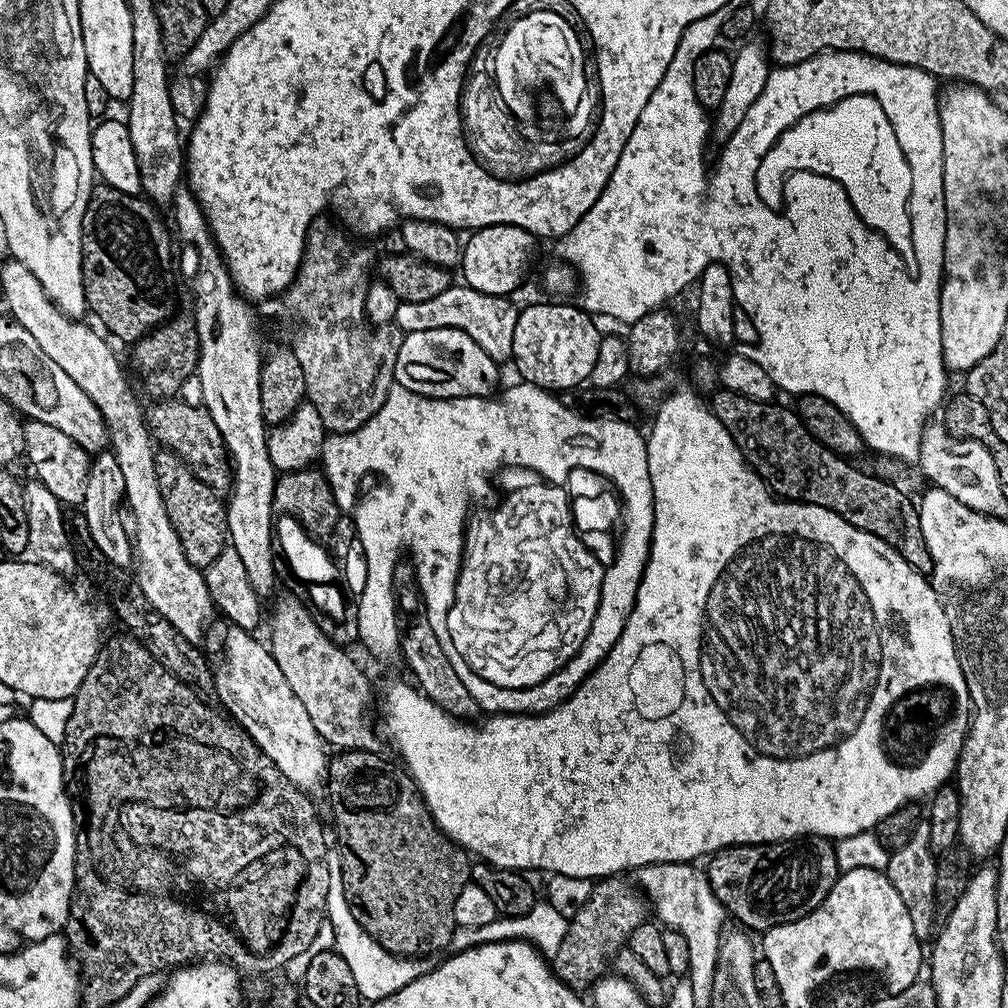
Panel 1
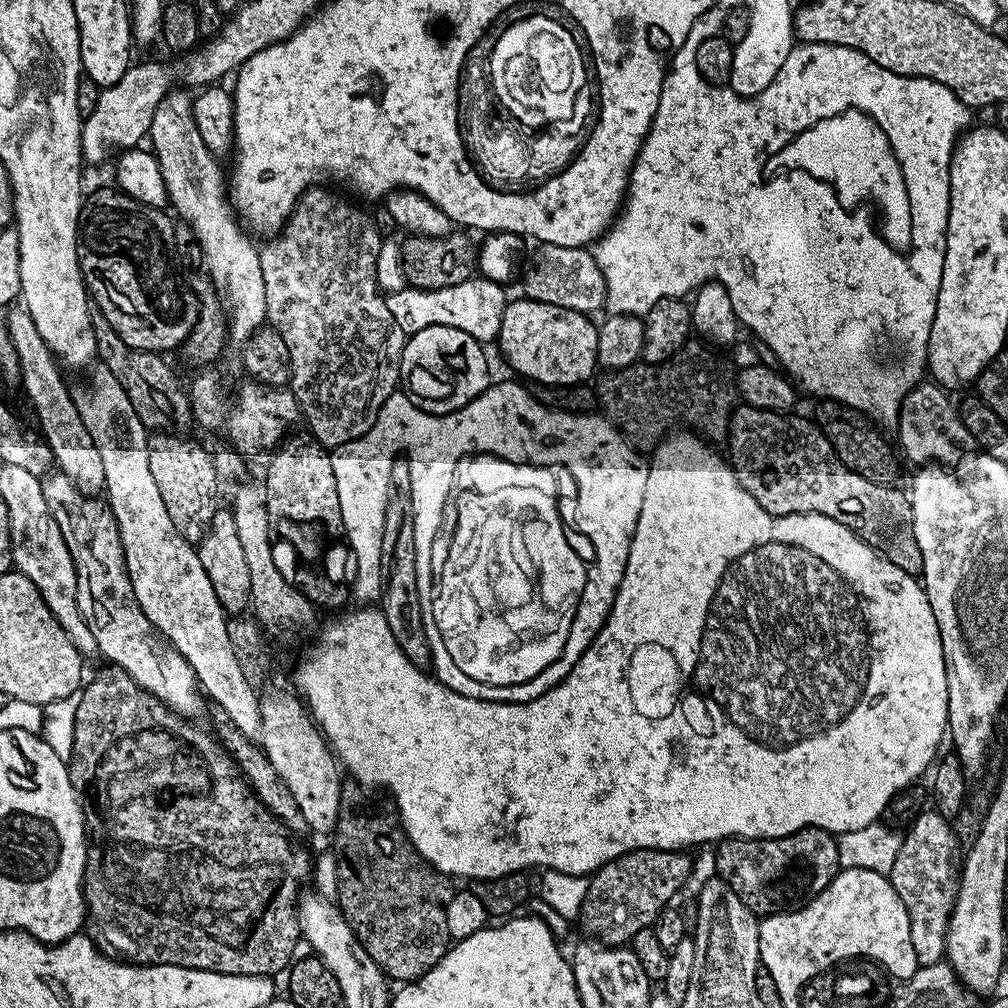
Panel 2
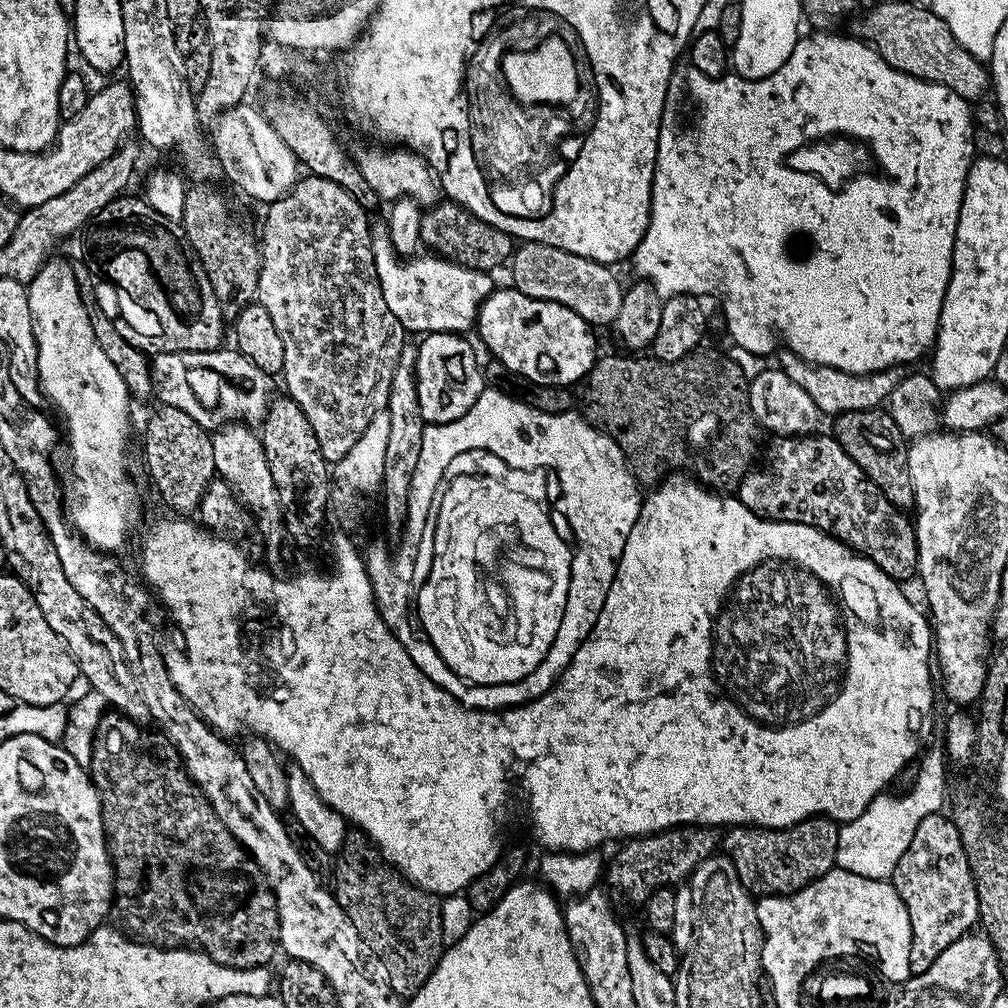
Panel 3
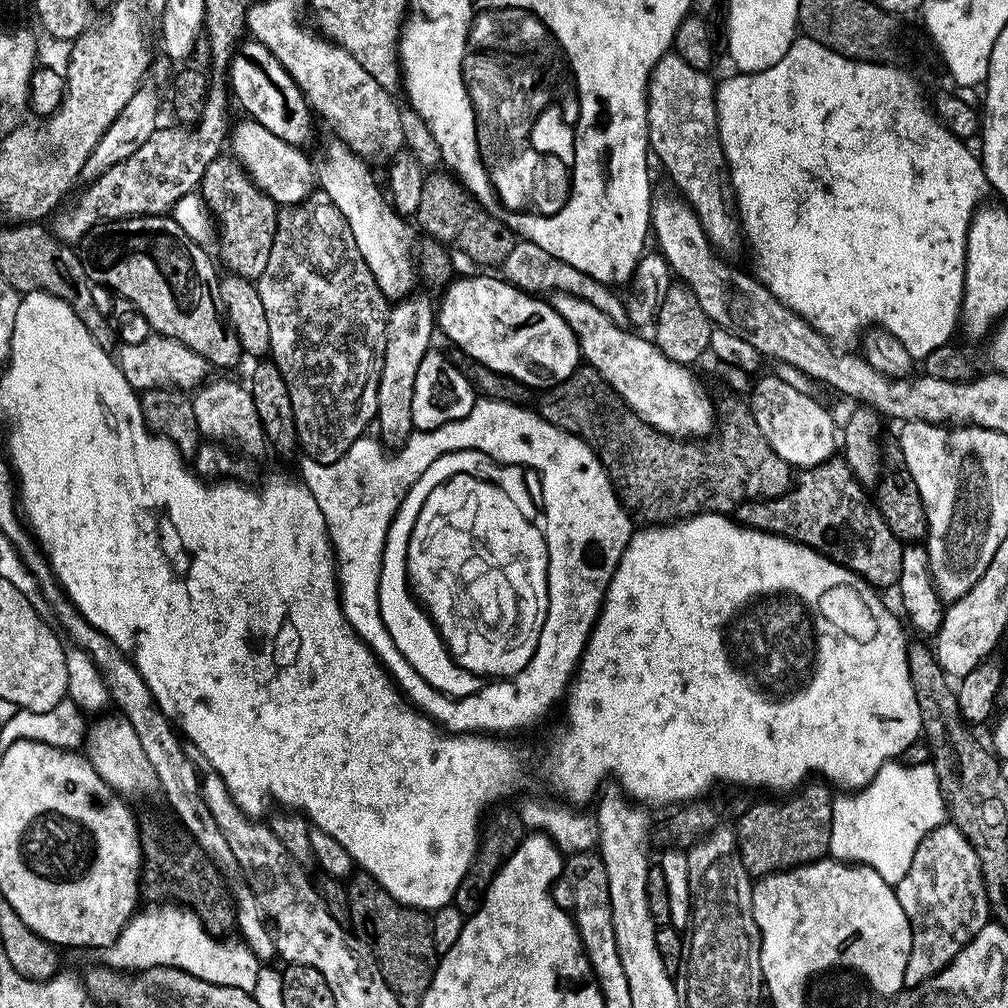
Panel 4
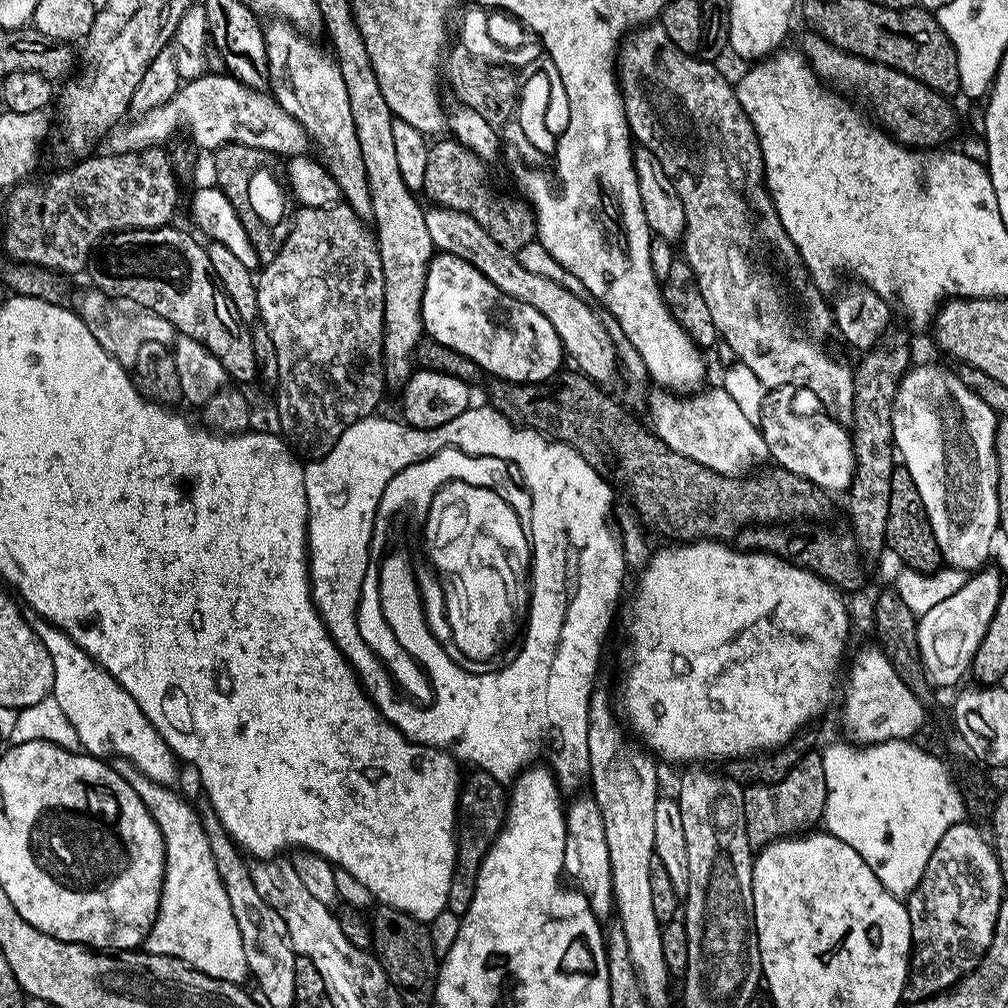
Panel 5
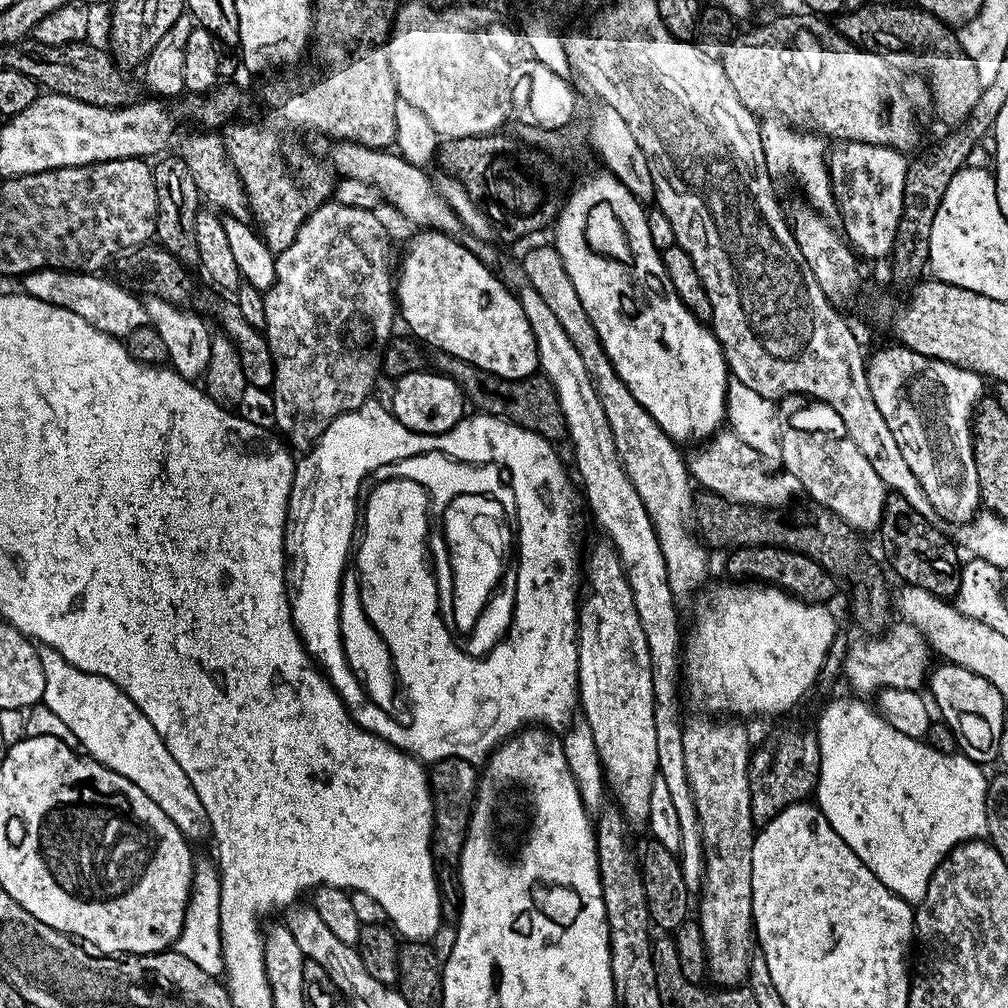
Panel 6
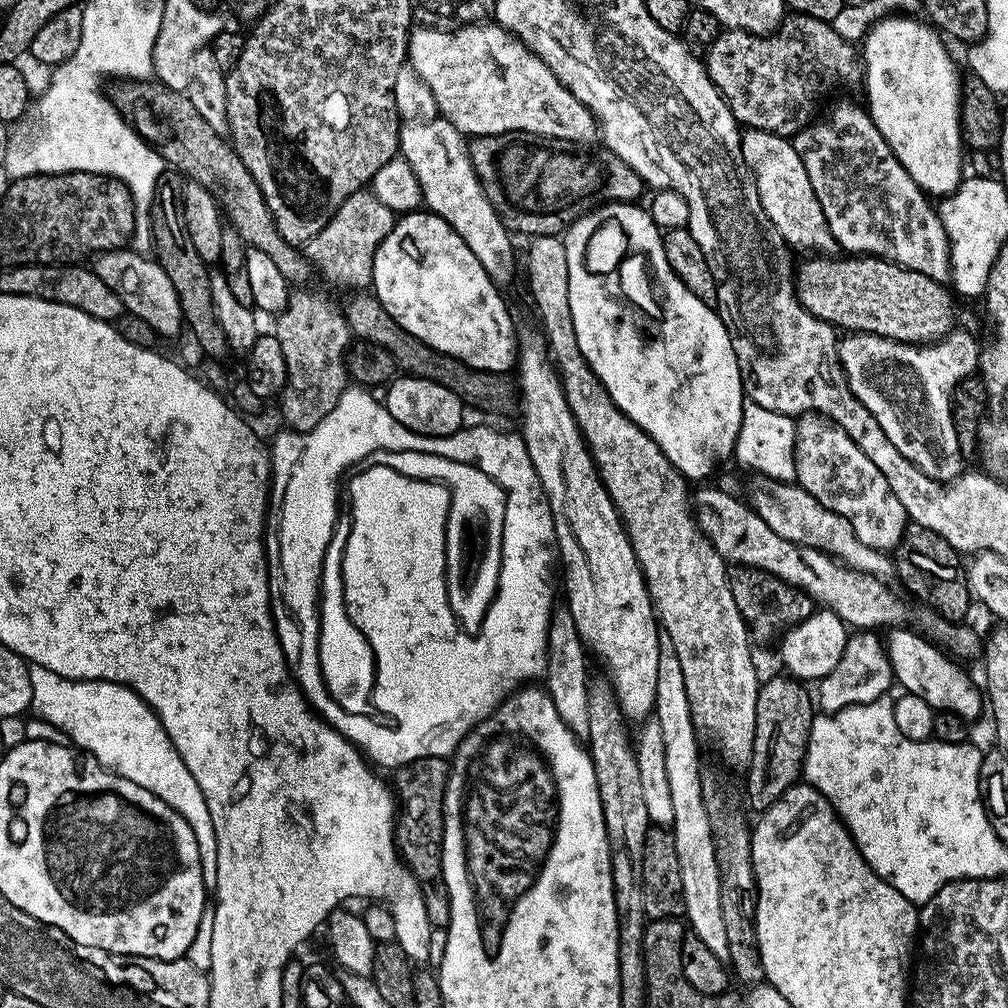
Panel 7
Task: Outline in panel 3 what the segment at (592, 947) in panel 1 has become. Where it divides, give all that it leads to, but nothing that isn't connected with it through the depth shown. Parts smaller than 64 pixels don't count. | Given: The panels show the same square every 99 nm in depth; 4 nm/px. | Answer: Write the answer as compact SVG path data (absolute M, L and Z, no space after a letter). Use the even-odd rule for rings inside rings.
M701 824L680 825L650 836L631 837L619 847L621 849L605 869L607 887L614 894L624 896L626 901L643 905L654 888L676 886L687 881L701 862L717 853L721 840L719 829Z

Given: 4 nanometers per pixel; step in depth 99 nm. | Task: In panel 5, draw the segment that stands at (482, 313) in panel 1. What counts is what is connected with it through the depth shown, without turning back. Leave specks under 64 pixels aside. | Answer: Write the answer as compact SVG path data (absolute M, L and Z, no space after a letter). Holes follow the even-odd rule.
M272 22L263 29L264 49L268 59L266 69L270 81L271 95L301 124L306 130L309 141L321 152L319 155L326 161L328 173L338 182L343 203L358 213L361 218L371 217L372 199L366 178L366 166L362 162L362 150L358 146L358 134L354 130L354 114L350 114L350 94L346 94L346 82L342 82L340 68L327 51L319 52L308 40L303 40L301 33L287 22Z

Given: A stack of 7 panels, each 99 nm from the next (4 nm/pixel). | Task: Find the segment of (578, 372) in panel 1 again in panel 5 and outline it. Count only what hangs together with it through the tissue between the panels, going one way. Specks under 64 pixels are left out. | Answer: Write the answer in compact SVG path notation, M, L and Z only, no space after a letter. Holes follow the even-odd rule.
M449 252L433 255L428 264L426 290L422 294L422 322L431 339L442 342L442 346L450 346L450 350L458 350L458 354L466 354L466 358L474 361L487 375L489 372L489 377L506 380L510 384L541 384L544 380L551 380L561 371L560 363L566 360L562 342L543 314L538 314L534 306L526 306L526 302L518 302L502 294L502 290L470 266L470 262Z

